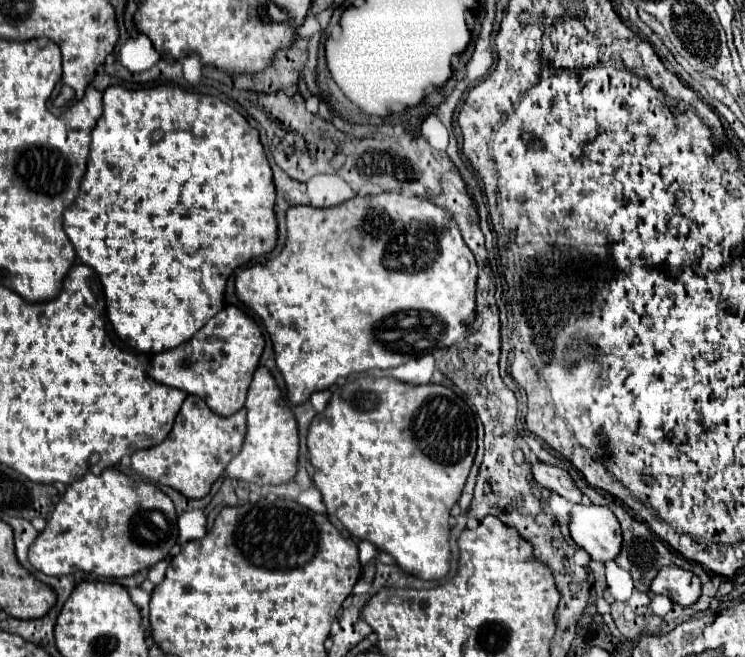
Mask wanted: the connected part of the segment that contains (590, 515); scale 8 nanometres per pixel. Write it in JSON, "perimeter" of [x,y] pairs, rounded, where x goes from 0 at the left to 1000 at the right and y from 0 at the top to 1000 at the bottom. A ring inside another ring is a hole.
{"perimeter":[[[770,769],[765,811],[773,830],[805,857],[827,851],[835,836],[832,796],[816,772]]]}

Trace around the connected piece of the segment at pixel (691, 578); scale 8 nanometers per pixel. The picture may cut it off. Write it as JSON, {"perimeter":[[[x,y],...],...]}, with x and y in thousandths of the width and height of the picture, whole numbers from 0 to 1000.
{"perimeter":[[[907,860],[889,866],[872,893],[881,906],[894,906],[915,924],[926,924],[940,912],[942,890],[934,872],[913,866]]]}

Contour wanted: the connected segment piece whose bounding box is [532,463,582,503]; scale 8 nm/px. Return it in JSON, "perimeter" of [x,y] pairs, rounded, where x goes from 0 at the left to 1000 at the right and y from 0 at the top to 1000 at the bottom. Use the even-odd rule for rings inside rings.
{"perimeter":[[[717,705],[714,720],[725,741],[754,753],[757,760],[762,760],[768,766],[781,766],[779,744],[770,738],[768,726],[757,714],[749,714],[749,711],[741,711],[733,705]]]}

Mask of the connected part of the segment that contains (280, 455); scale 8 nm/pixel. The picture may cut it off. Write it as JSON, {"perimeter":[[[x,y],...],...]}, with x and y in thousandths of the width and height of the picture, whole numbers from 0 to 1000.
{"perimeter":[[[346,559],[338,577],[338,586],[333,592],[333,607],[330,607],[330,623],[333,623],[333,656],[330,656],[330,671],[325,677],[325,686],[306,705],[303,720],[311,729],[325,729],[333,735],[344,738],[379,738],[387,735],[397,726],[400,717],[400,647],[395,638],[395,629],[389,626],[387,613],[379,607],[379,598],[365,574],[365,568],[357,559]]]}

